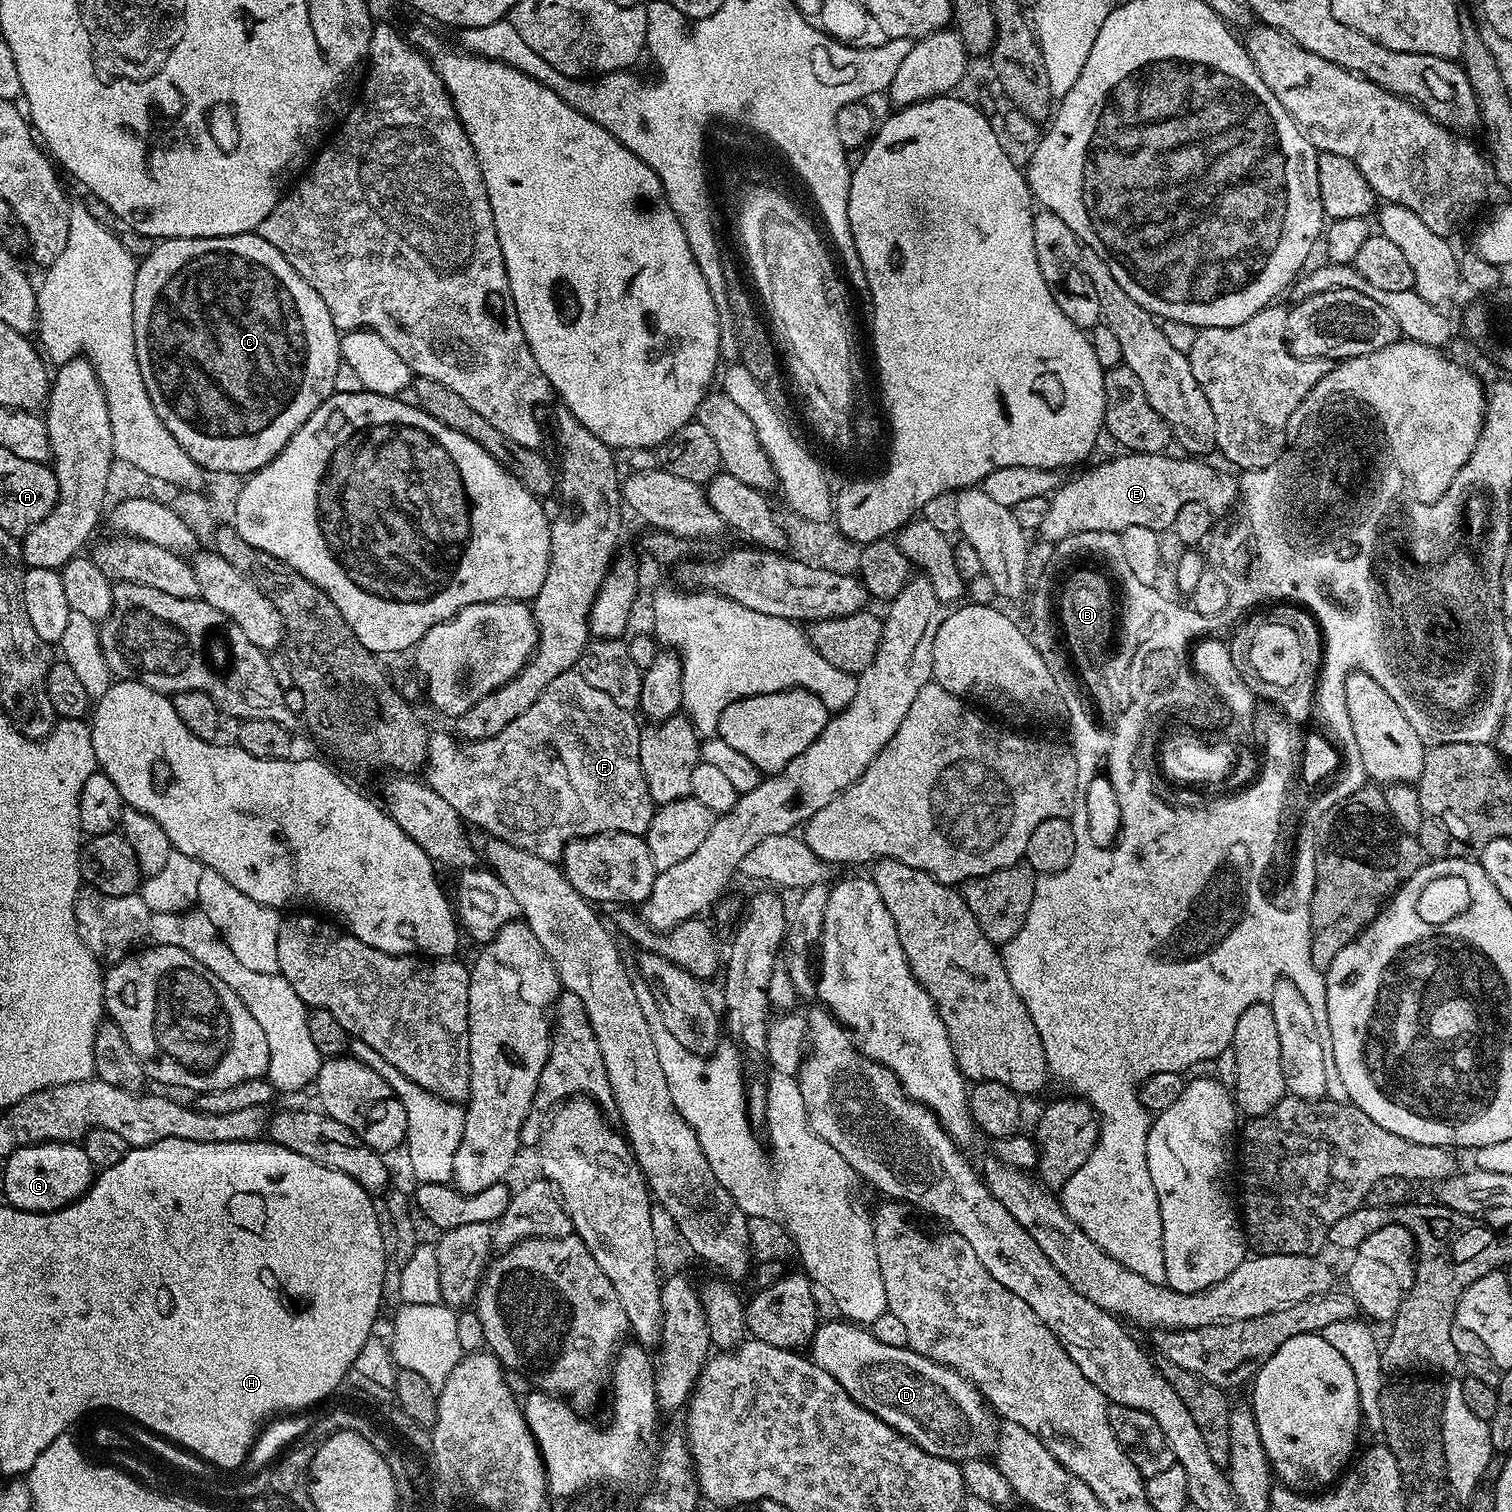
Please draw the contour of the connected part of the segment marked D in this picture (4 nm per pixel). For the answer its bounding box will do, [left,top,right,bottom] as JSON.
[810,1318,993,1462]

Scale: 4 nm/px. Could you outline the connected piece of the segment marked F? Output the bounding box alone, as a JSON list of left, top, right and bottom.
[422,670,654,862]

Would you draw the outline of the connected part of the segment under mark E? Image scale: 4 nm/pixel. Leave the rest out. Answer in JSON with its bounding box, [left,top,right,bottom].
[1038,454,1238,542]

